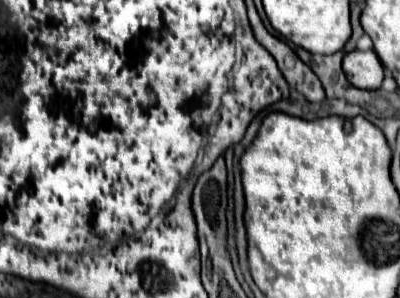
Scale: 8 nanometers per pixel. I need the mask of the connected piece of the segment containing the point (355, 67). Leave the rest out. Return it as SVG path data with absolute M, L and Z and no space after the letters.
M374 50L348 52L342 60L342 68L350 84L354 84L356 88L364 88L364 90L380 88L382 78L384 78L384 66L378 60Z

